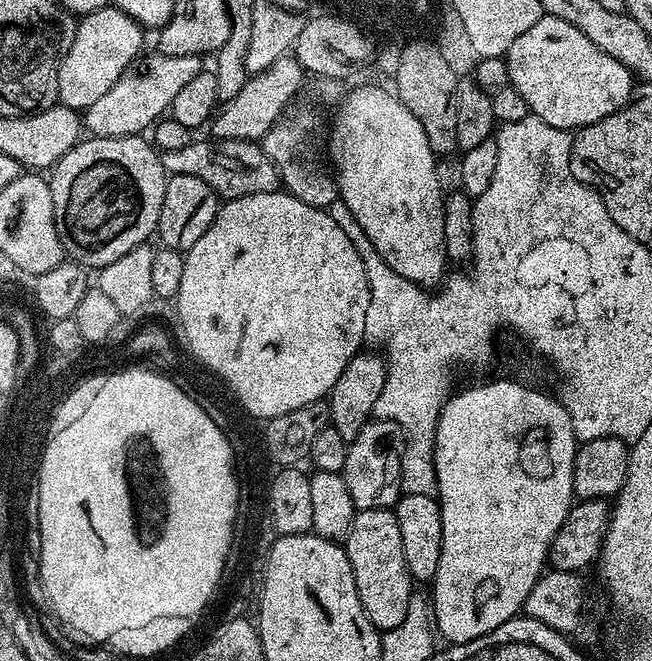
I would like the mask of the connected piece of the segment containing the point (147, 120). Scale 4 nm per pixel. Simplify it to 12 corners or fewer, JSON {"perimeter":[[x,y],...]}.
{"perimeter":[[199,56],[143,57],[83,109],[93,137],[139,136],[202,71]]}

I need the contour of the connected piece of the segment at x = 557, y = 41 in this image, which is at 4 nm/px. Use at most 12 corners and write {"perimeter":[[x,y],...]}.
{"perimeter":[[562,18],[506,54],[529,113],[579,130],[633,99],[631,70]]}

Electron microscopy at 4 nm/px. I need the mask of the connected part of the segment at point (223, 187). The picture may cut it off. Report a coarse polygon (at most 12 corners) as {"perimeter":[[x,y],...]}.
{"perimeter":[[193,140],[160,152],[169,175],[200,178],[219,199],[281,187],[250,140]]}

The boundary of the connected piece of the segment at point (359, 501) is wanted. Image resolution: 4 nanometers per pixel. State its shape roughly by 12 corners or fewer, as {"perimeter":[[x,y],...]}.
{"perimeter":[[375,418],[342,475],[358,510],[395,509],[404,433]]}

